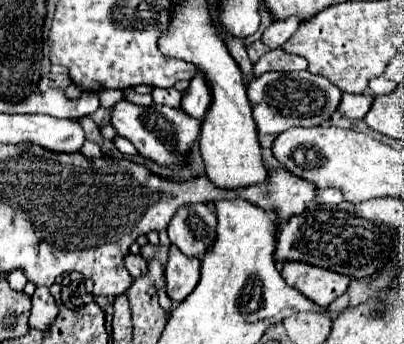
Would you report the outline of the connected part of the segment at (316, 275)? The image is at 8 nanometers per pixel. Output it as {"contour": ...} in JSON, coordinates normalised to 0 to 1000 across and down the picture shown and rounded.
{"contour":[[[735,762],[705,767],[696,802],[715,831],[735,837],[750,860],[760,860],[770,878],[780,878],[795,895],[809,895],[824,872],[854,855],[864,831],[859,802],[804,791],[795,779],[775,779],[765,767],[735,767]]]}

